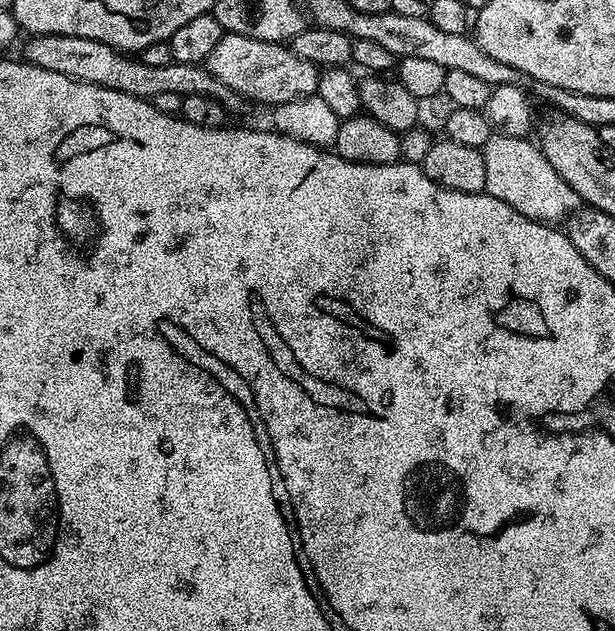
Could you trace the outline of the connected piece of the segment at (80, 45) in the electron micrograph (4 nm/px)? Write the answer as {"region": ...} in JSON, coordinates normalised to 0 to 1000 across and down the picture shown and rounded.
{"region":[[[114,54],[47,55],[44,62],[46,65],[39,70],[39,84],[36,84],[37,94],[55,105],[68,105],[68,111],[88,111],[88,117],[107,117],[122,127],[138,127],[141,133],[158,133],[167,139],[203,146],[213,152],[246,155],[268,146],[280,146],[298,154],[309,149],[335,149],[337,152],[346,152],[356,165],[364,166],[366,173],[371,174],[377,174],[377,170],[387,163],[387,154],[380,143],[361,136],[361,130],[354,130],[354,124],[348,124],[348,117],[341,117],[337,106],[322,101],[289,101],[281,98],[270,105],[237,105],[233,92],[197,82],[193,76],[182,76],[177,70],[167,70],[153,60],[127,60]]]}

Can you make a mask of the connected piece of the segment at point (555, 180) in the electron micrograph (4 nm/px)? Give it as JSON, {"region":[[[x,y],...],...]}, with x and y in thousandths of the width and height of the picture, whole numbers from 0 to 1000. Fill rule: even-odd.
{"region":[[[813,206],[787,227],[784,236],[790,257],[787,303],[795,311],[810,314],[810,320],[823,320],[823,326],[836,326],[842,339],[855,339],[855,345],[863,349],[915,350],[945,328],[943,311],[911,281],[907,269],[901,269],[901,263],[888,257],[876,233],[867,223],[863,228],[862,223],[863,220],[849,216],[826,216]]]}

